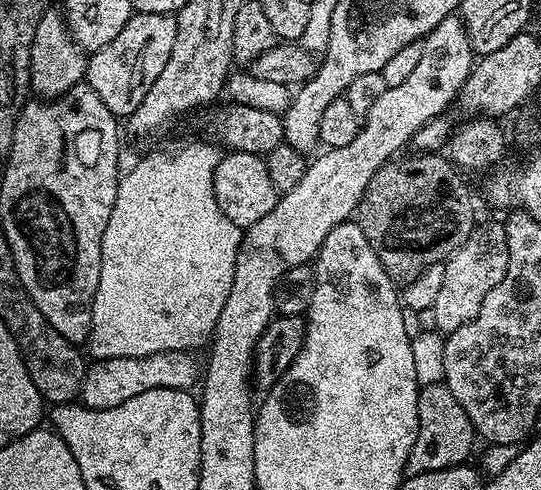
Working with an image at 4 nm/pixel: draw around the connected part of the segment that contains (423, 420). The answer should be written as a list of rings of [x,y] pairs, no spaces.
[[[444,381],[422,386],[417,392],[417,435],[409,453],[409,474],[435,472],[462,465],[473,450],[475,431],[463,404],[455,400],[451,388]]]

